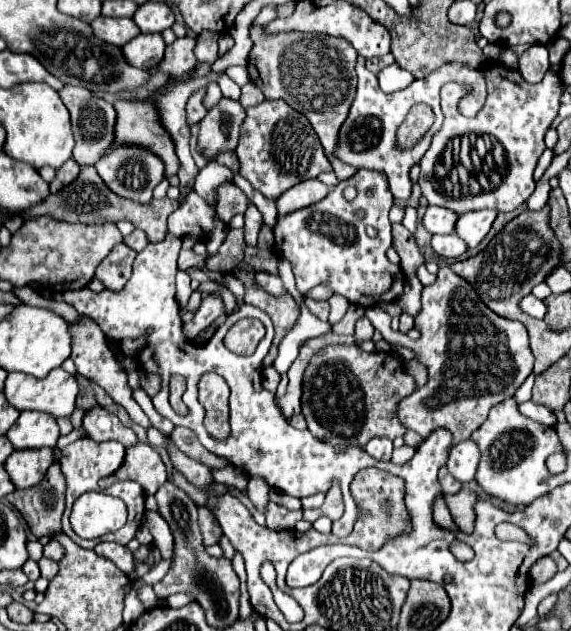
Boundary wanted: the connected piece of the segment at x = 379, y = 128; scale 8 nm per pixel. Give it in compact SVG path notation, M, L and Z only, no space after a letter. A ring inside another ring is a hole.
M358 56L356 74L358 74L358 90L356 90L356 98L352 102L350 114L348 114L342 130L340 130L340 142L338 142L338 148L336 148L336 156L342 162L346 162L346 164L350 164L354 168L370 168L370 170L384 172L388 176L388 180L390 180L390 190L392 190L394 196L410 196L410 190L412 190L412 184L410 184L410 178L408 178L410 168L420 162L420 158L430 148L432 136L442 126L440 88L446 82L470 85L472 92L459 101L458 110L467 117L474 117L483 107L487 96L484 74L480 70L472 70L472 68L464 66L462 62L454 60L454 62L444 64L438 70L434 70L432 74L428 74L428 76L424 76L420 80L414 80L408 88L404 88L400 92L394 92L394 94L386 94L386 92L380 90L376 76L364 66L364 58L362 56ZM418 102L424 102L424 104L428 104L432 108L432 112L436 114L436 124L432 124L432 128L428 130L428 136L424 136L420 140L420 146L414 146L412 150L396 150L396 146L394 146L394 134L396 134L398 126L404 122L408 110L414 104L418 104Z

